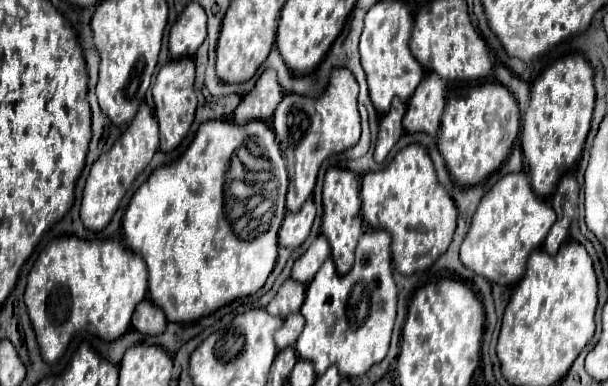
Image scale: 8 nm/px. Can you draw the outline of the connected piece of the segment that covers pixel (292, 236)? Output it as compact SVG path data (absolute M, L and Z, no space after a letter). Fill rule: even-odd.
M306 201L304 209L300 209L300 213L286 213L286 217L282 221L282 227L278 231L278 243L282 247L290 247L290 249L300 247L310 233L314 213L316 211L314 211L312 201Z

